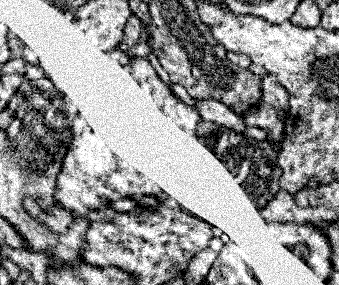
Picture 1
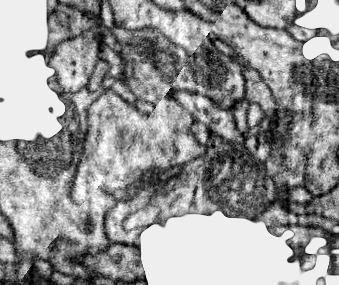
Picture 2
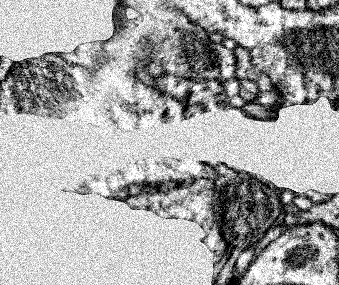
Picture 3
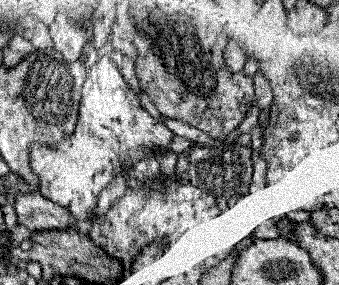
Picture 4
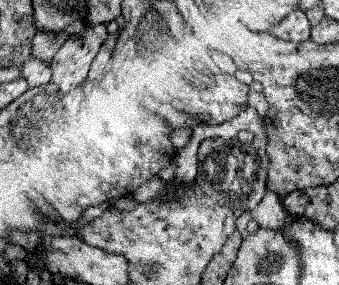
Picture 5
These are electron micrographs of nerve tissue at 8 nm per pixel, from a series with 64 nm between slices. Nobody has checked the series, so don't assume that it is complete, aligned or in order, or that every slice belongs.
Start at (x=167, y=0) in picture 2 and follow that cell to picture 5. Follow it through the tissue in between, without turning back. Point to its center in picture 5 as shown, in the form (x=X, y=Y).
(x=191, y=13)

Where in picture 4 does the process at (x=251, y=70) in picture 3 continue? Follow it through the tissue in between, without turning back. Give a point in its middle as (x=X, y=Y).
(x=263, y=90)

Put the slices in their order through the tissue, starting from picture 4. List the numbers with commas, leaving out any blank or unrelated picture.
4, 5, 1, 2, 3

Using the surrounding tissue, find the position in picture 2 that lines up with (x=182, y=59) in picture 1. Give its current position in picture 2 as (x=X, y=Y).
(x=152, y=80)

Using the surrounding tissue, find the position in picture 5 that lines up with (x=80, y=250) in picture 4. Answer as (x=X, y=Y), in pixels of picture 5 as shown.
(x=70, y=249)

